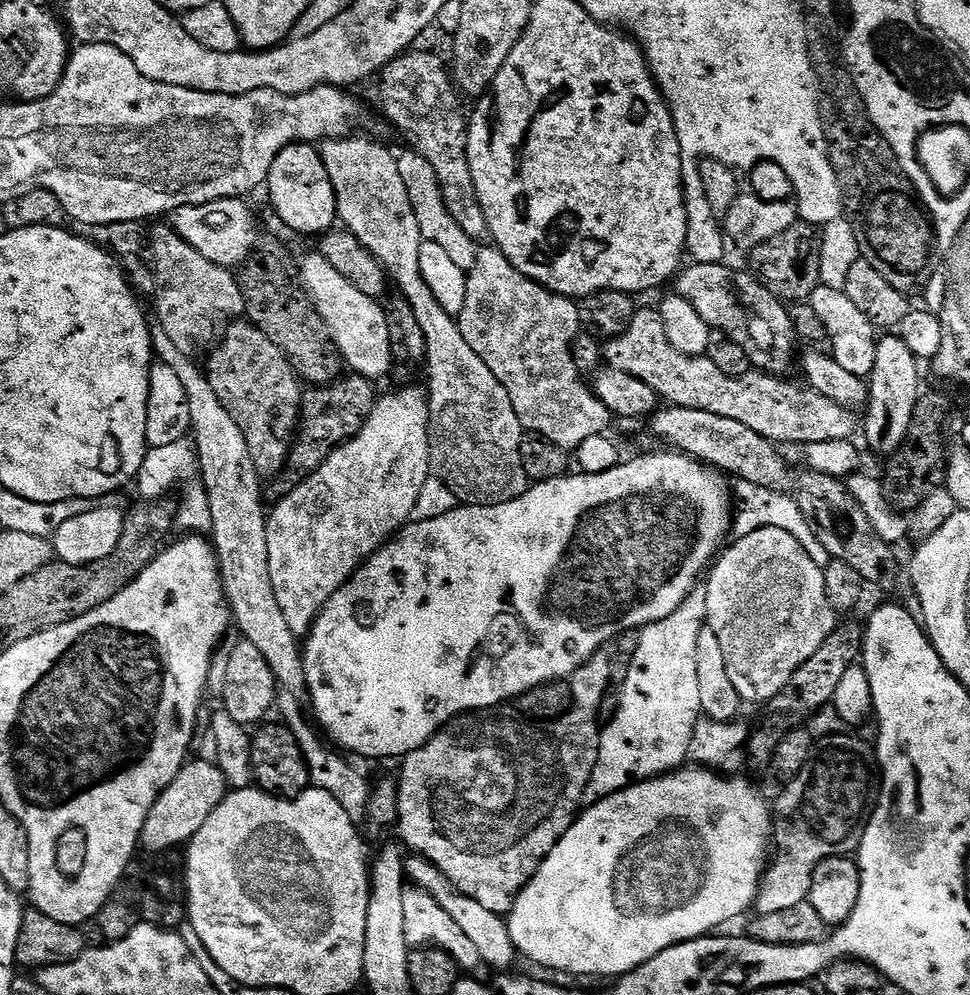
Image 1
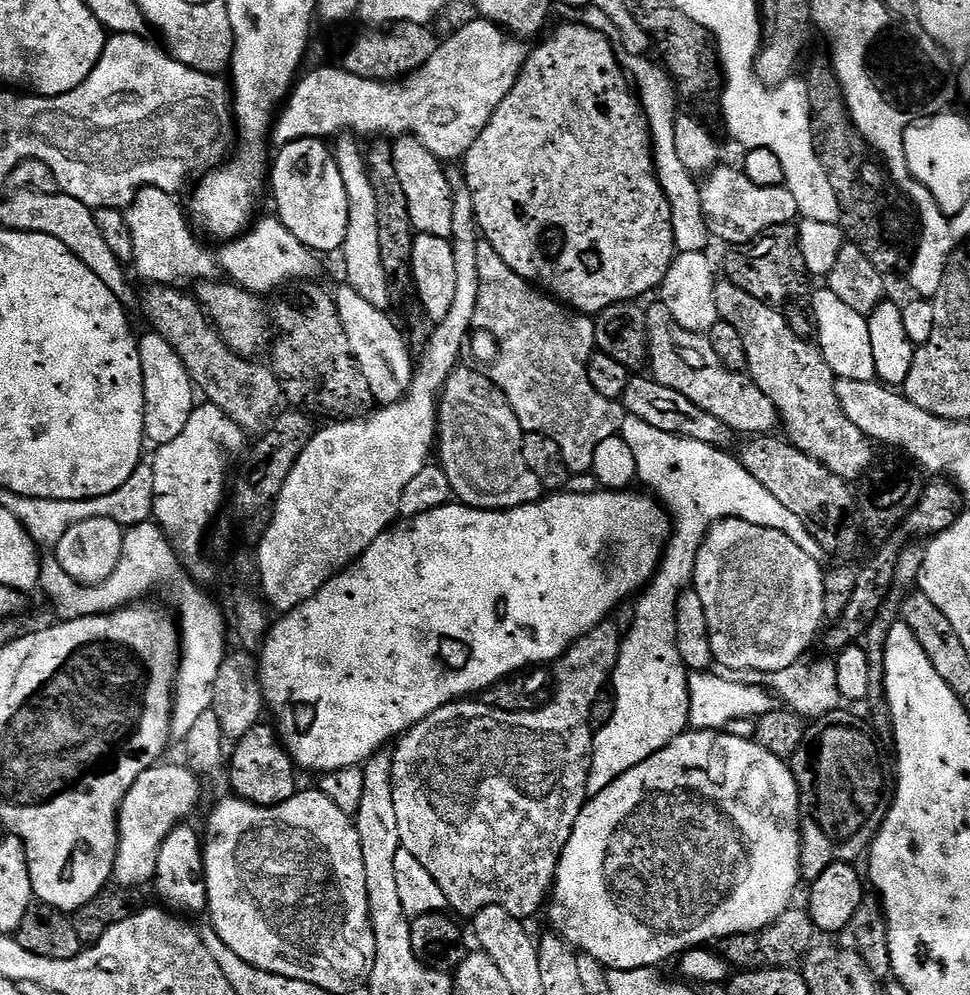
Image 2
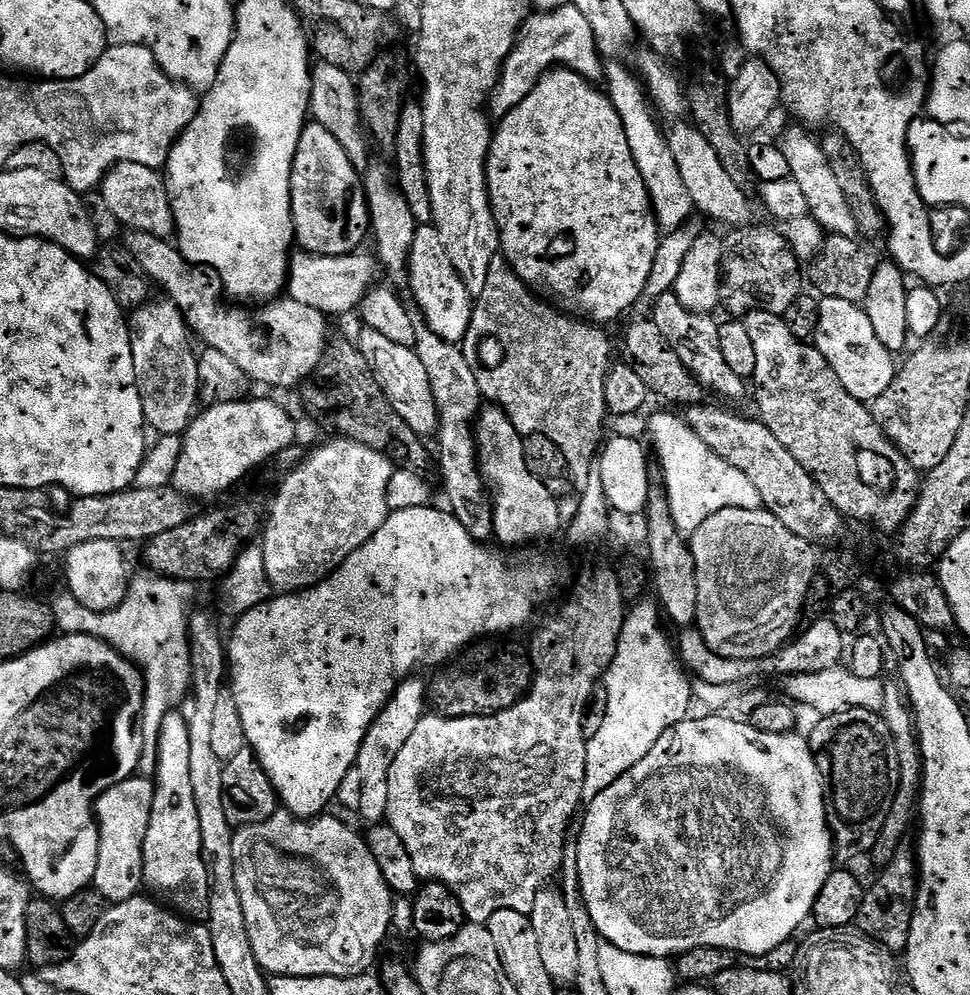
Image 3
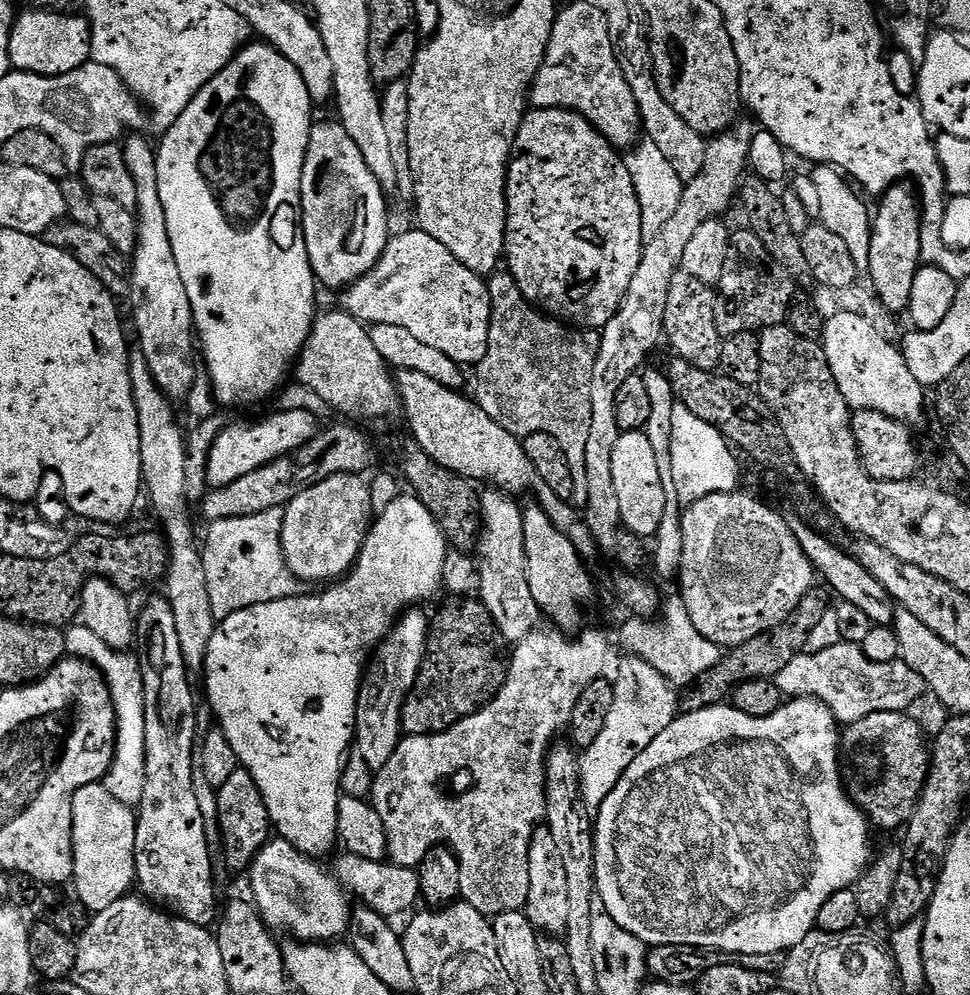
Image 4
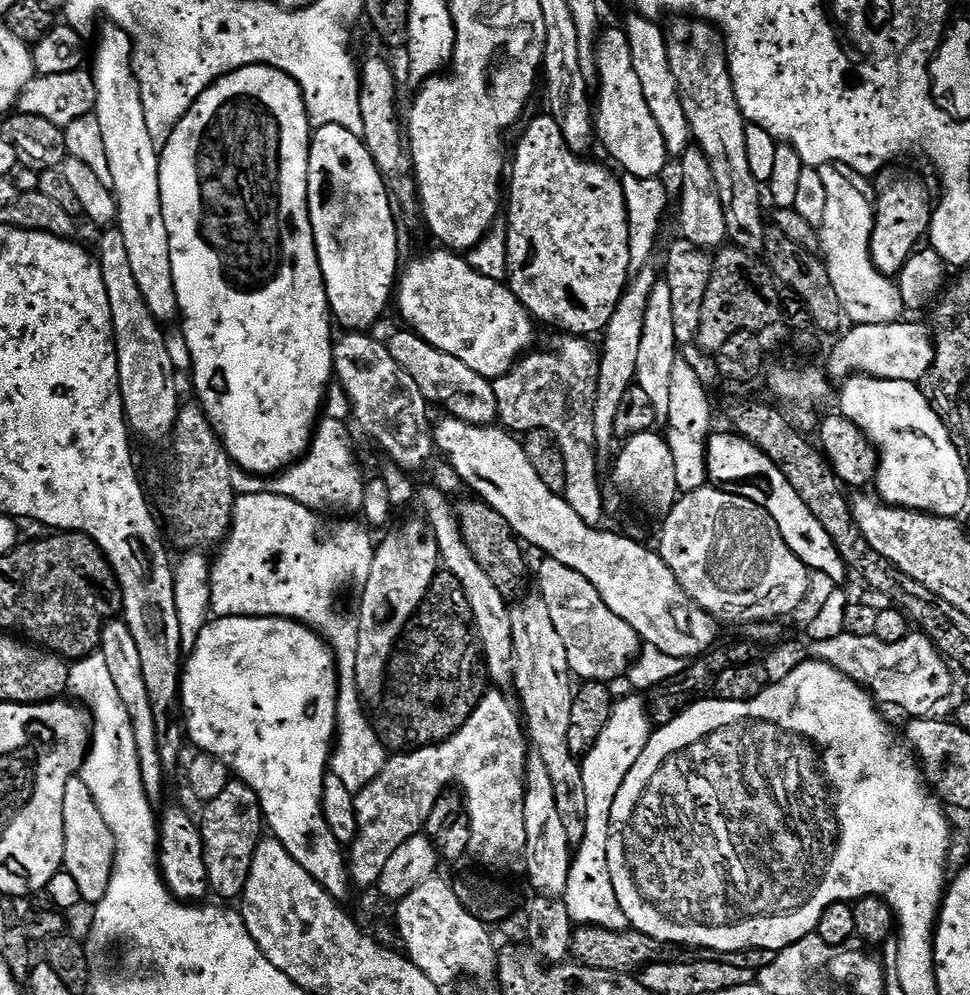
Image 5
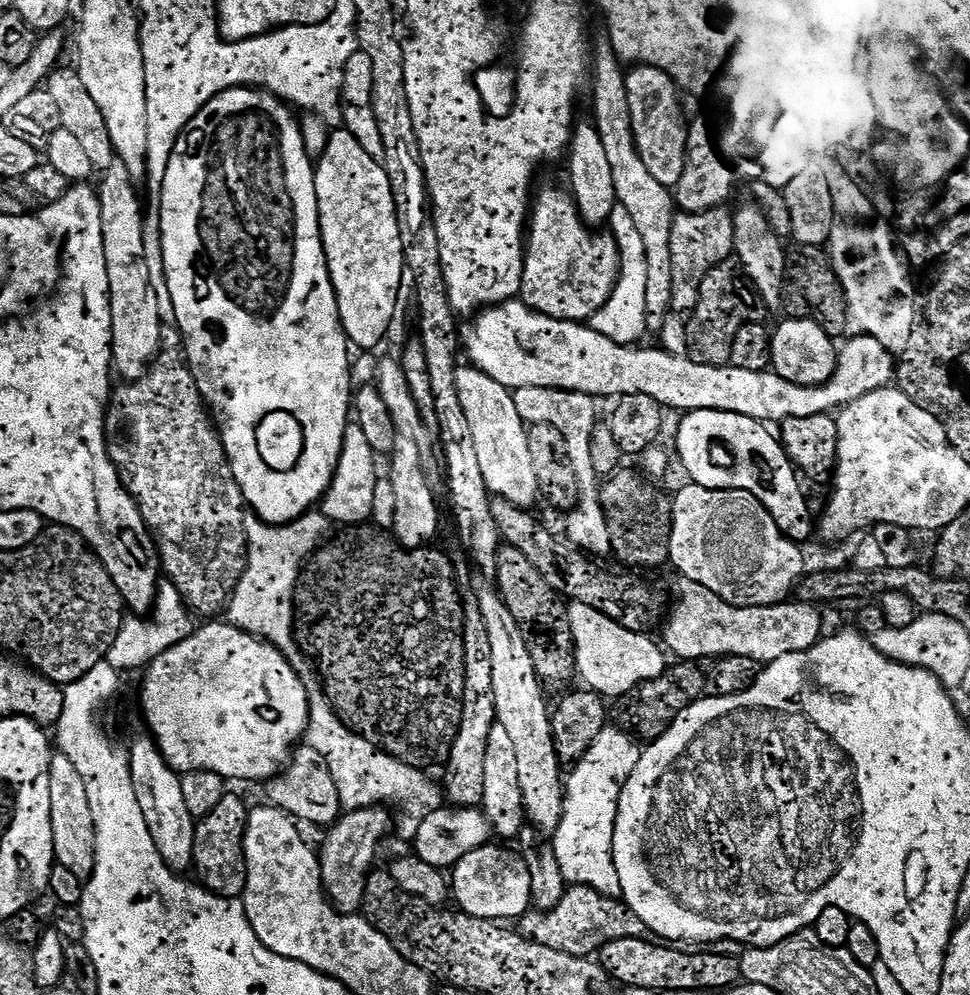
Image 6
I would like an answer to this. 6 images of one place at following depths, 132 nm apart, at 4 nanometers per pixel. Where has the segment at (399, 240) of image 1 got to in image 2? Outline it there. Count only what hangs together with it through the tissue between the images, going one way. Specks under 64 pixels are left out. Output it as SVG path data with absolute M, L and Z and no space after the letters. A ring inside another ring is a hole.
M458 366L448 377L441 393L437 409L438 462L450 478L452 495L468 508L485 508L488 512L501 512L507 508L517 508L533 504L541 499L542 489L538 474L534 474L522 457L522 442L526 435L509 400L488 376L473 367Z

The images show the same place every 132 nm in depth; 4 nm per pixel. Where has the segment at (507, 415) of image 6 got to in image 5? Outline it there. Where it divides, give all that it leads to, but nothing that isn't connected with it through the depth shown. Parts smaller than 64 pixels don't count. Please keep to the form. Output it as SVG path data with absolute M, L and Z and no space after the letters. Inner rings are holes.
M411 330L396 332L386 340L390 350L390 358L406 370L414 378L418 390L422 390L424 399L433 405L441 404L449 417L467 424L493 425L498 418L497 398L494 397L492 381L482 374L470 370L466 362L458 362L454 354L446 354L434 346L430 346Z

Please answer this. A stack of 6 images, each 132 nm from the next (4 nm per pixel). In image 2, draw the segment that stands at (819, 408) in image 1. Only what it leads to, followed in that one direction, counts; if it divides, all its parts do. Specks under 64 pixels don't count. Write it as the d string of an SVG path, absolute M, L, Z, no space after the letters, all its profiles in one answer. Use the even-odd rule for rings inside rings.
M656 302L648 313L648 354L650 357L650 376L653 380L684 394L686 398L703 411L720 419L736 434L749 432L749 437L762 437L777 431L780 424L780 415L758 390L758 386L743 372L731 372L714 354L714 346L710 346L707 335L690 330L682 330L674 322L670 310L662 302Z

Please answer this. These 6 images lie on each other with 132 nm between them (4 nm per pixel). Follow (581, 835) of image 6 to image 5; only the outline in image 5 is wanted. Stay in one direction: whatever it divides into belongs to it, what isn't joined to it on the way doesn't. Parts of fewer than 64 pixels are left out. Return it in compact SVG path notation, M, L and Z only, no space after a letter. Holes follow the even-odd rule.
M632 694L625 700L617 699L612 706L610 722L598 738L598 742L583 757L584 789L586 790L586 830L580 844L575 845L570 876L562 897L566 910L570 910L573 922L584 926L605 928L615 932L627 932L630 925L622 906L618 906L618 894L614 894L614 884L610 882L608 869L608 823L616 792L622 786L623 776L628 768L638 762L648 737L654 728L648 719L645 701Z

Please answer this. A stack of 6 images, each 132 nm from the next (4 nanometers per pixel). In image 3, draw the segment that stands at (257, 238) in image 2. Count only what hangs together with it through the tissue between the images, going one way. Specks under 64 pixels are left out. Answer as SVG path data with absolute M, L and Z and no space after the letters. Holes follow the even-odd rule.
M293 251L290 257L290 275L286 285L287 295L302 306L310 306L329 318L355 313L373 287L372 279L378 272L375 255L315 256L313 252Z

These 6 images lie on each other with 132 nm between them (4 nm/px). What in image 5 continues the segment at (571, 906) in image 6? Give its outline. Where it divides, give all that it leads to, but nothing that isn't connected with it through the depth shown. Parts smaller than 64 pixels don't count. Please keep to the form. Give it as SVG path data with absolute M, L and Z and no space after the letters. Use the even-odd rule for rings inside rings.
M580 926L572 933L571 955L577 961L598 970L614 970L615 972L639 973L647 964L661 964L662 962L718 962L725 960L730 966L742 966L748 968L753 974L759 973L761 968L770 966L774 962L775 952L765 948L750 948L747 952L725 952L722 954L713 948L684 947L678 944L663 944L646 934L635 930L627 932L615 932L605 928Z

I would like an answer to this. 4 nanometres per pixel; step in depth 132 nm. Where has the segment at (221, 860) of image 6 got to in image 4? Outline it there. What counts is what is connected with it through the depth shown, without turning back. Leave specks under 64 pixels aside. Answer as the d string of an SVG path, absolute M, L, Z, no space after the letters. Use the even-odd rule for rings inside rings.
M241 767L217 791L216 801L224 864L232 872L247 873L274 832L262 790L258 790L258 782Z

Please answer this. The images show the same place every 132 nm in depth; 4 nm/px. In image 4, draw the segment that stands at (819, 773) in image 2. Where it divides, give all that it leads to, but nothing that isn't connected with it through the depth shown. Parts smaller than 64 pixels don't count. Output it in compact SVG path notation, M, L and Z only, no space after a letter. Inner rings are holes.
M904 712L870 714L839 733L838 759L841 769L851 769L846 778L848 798L864 813L869 825L873 829L903 829L930 767L930 748L924 745L919 722Z

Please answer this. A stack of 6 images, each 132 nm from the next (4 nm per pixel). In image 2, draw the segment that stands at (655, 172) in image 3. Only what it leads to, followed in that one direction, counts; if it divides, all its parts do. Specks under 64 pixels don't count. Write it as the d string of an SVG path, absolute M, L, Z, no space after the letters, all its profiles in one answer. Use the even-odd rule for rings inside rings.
M647 55L628 56L626 60L626 72L634 85L634 91L640 101L640 107L644 110L644 117L648 120L648 133L652 135L652 161L656 164L656 177L670 202L670 212L672 214L672 225L674 226L674 242L677 253L682 252L702 252L709 246L710 233L708 223L704 217L702 208L702 198L700 197L700 184L697 177L692 174L686 166L682 166L678 160L677 147L674 146L675 120L678 115L676 100L678 101L678 89L671 76L668 75L667 68L661 66L655 59L650 59Z

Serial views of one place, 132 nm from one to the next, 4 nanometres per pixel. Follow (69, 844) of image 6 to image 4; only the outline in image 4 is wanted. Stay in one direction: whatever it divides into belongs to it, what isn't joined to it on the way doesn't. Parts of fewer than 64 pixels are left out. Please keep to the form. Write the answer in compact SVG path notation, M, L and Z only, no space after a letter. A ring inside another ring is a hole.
M103 783L87 784L82 786L82 790L78 790L78 794L74 794L74 802L72 803L72 845L74 846L74 870L72 871L71 883L76 884L75 899L88 907L89 913L95 914L106 910L110 906L114 906L114 902L124 899L133 891L136 884L136 818L137 813L133 811L129 805L118 802L118 798L114 798L114 794L110 794L110 790L106 790Z

